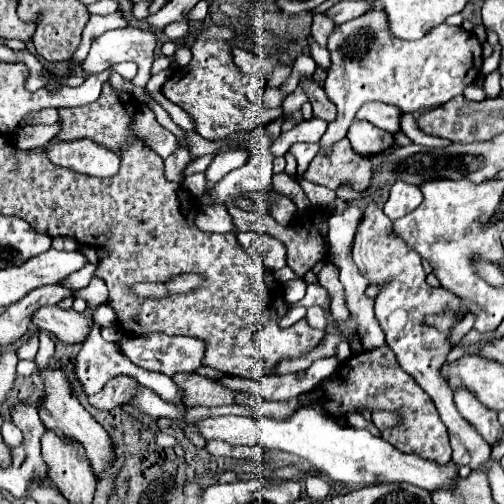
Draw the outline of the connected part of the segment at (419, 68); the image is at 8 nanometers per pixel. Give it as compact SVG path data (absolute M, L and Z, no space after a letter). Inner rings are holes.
M372 8L364 16L336 26L334 32L328 36L330 70L328 70L328 78L324 82L324 90L326 90L326 96L336 104L338 118L328 124L326 134L318 142L320 150L328 150L334 142L338 142L346 136L354 114L358 112L358 108L364 102L382 100L386 104L398 106L404 112L436 108L436 106L446 104L454 96L460 96L464 92L464 88L470 86L478 78L480 66L482 66L482 52L480 52L482 48L480 48L478 38L472 32L464 30L462 26L440 24L416 42L400 40L400 38L392 36L392 32L388 32L388 28L390 28L390 24L388 24L388 18L384 16L384 10L382 8Z

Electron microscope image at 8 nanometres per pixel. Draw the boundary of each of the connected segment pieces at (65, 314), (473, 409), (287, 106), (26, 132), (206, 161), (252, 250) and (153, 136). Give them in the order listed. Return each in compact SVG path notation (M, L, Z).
M44 306L36 312L32 322L50 334L54 334L64 344L84 344L92 332L92 324L86 312L76 312L74 308L62 310L60 306Z
M462 386L456 388L454 390L454 402L456 402L458 412L482 434L482 438L490 446L500 440L502 426L498 422L498 414L492 412L490 408L486 408L484 404L480 404L472 392L468 392Z
M298 86L292 94L288 94L282 102L282 108L286 112L286 120L296 120L298 123L304 120L301 113L301 106L304 102L308 102L308 96L304 92L302 86Z
M60 122L55 123L52 129L48 125L25 126L15 132L16 146L22 150L46 145L61 128Z
M204 155L194 162L188 164L188 166L184 170L184 178L199 172L205 172L213 160L214 155Z
M240 232L238 242L250 256L260 256L268 270L280 270L286 266L286 248L280 240L268 234Z
M140 108L136 112L134 118L134 130L136 134L162 158L168 158L170 154L176 152L178 148L178 140L172 136L172 132L168 132L166 128L162 128L156 122L156 116L152 110L148 108Z

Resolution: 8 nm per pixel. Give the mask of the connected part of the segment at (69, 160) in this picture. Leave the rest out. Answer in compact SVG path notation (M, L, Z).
M72 140L56 142L48 146L48 156L54 164L70 168L80 174L108 178L118 170L120 158L92 140Z

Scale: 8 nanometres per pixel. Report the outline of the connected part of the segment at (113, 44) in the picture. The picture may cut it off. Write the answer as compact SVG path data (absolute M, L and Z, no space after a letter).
M128 26L128 28L122 28L122 30L108 30L102 36L92 40L92 48L88 52L88 58L82 62L82 70L86 74L94 76L94 74L100 74L100 72L104 72L106 68L110 68L114 64L132 60L132 62L138 64L138 74L136 74L136 78L132 82L134 82L134 86L144 88L148 84L150 76L152 76L154 50L158 48L158 44L160 44L160 36L156 32L152 32L152 30L140 30L140 28L134 28L134 26Z

